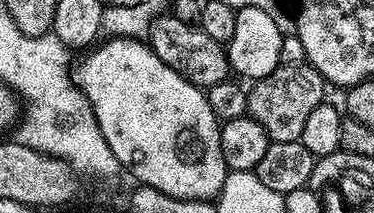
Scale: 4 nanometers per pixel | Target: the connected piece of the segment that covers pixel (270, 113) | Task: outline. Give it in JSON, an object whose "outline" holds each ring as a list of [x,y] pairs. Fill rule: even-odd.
{"outline":[[[282,64],[265,78],[254,81],[247,94],[247,115],[253,117],[273,142],[293,142],[301,138],[309,114],[324,103],[325,81],[312,64]]]}

